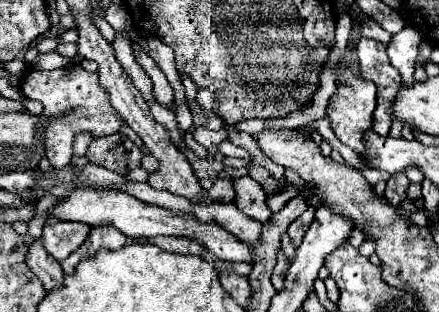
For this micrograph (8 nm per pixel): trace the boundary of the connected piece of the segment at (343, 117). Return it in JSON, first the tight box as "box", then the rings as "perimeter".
{"box":[325,59,377,153],"perimeter":[[[327,59],[325,67],[335,69],[335,75],[337,75],[337,79],[335,79],[337,89],[335,89],[333,97],[327,103],[327,119],[331,123],[331,129],[333,129],[335,137],[341,143],[345,143],[351,149],[355,149],[357,153],[361,153],[361,133],[365,129],[371,129],[369,121],[373,121],[373,109],[375,109],[377,89],[373,85],[373,81],[367,81],[361,75],[355,75],[343,59],[339,59],[335,63],[331,63],[331,59]]]}

